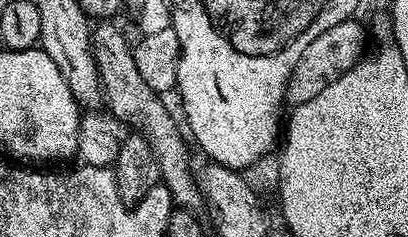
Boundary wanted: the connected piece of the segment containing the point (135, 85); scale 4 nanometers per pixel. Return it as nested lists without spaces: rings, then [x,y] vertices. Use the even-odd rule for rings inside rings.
[[[101,21],[97,24],[91,32],[91,50],[97,63],[100,90],[105,98],[105,105],[107,101],[106,108],[113,114],[116,122],[124,121],[125,124],[132,125],[130,128],[138,131],[147,140],[149,147],[153,147],[159,176],[162,184],[170,191],[172,202],[176,206],[194,210],[195,204],[201,201],[201,194],[193,165],[191,169],[191,157],[187,154],[188,142],[185,137],[183,142],[170,111],[163,106],[164,98],[146,86],[138,74],[134,48],[130,40],[127,41],[122,31],[113,25],[114,22]]]

